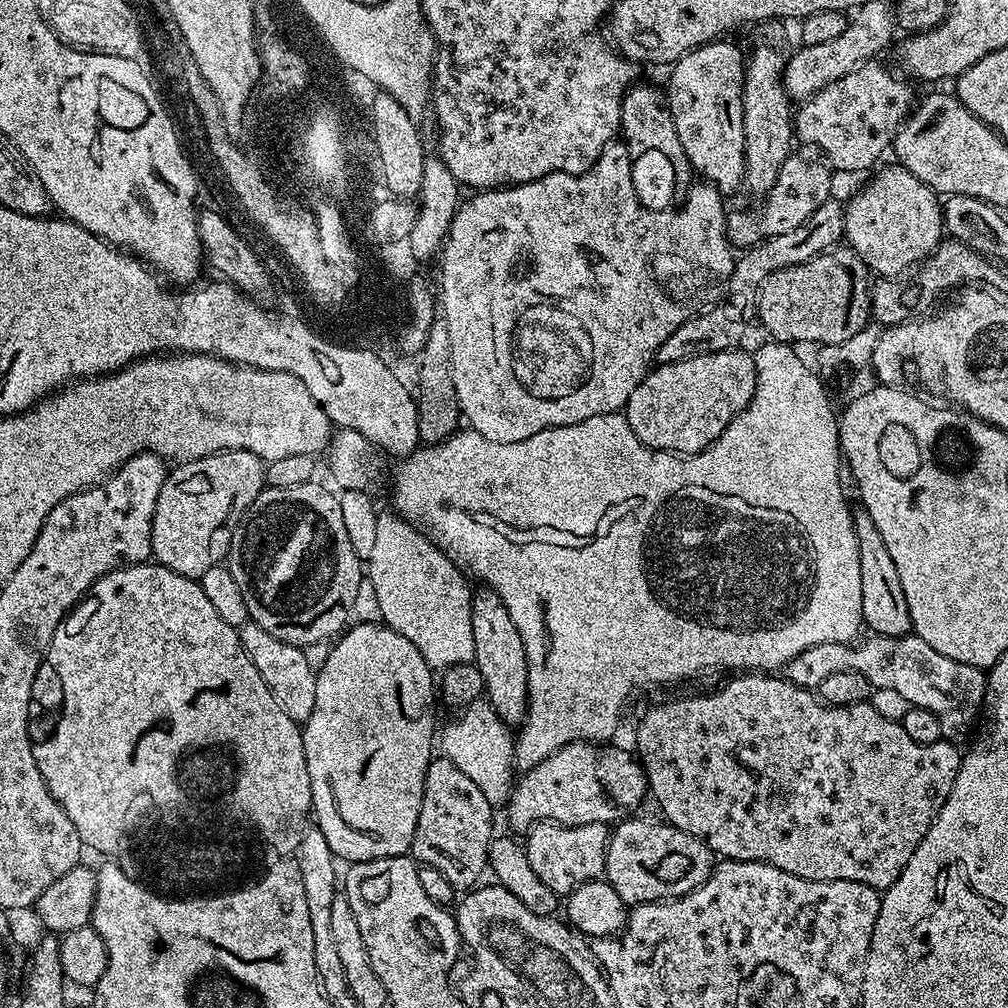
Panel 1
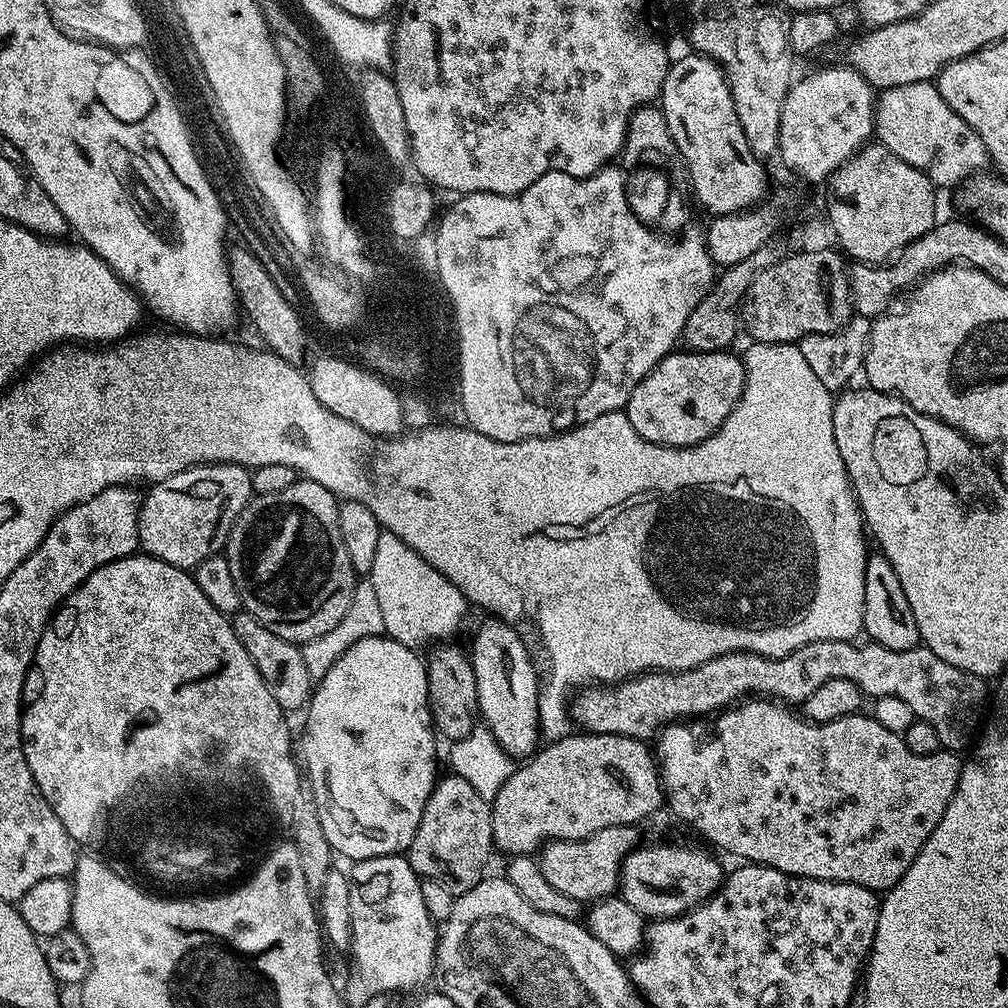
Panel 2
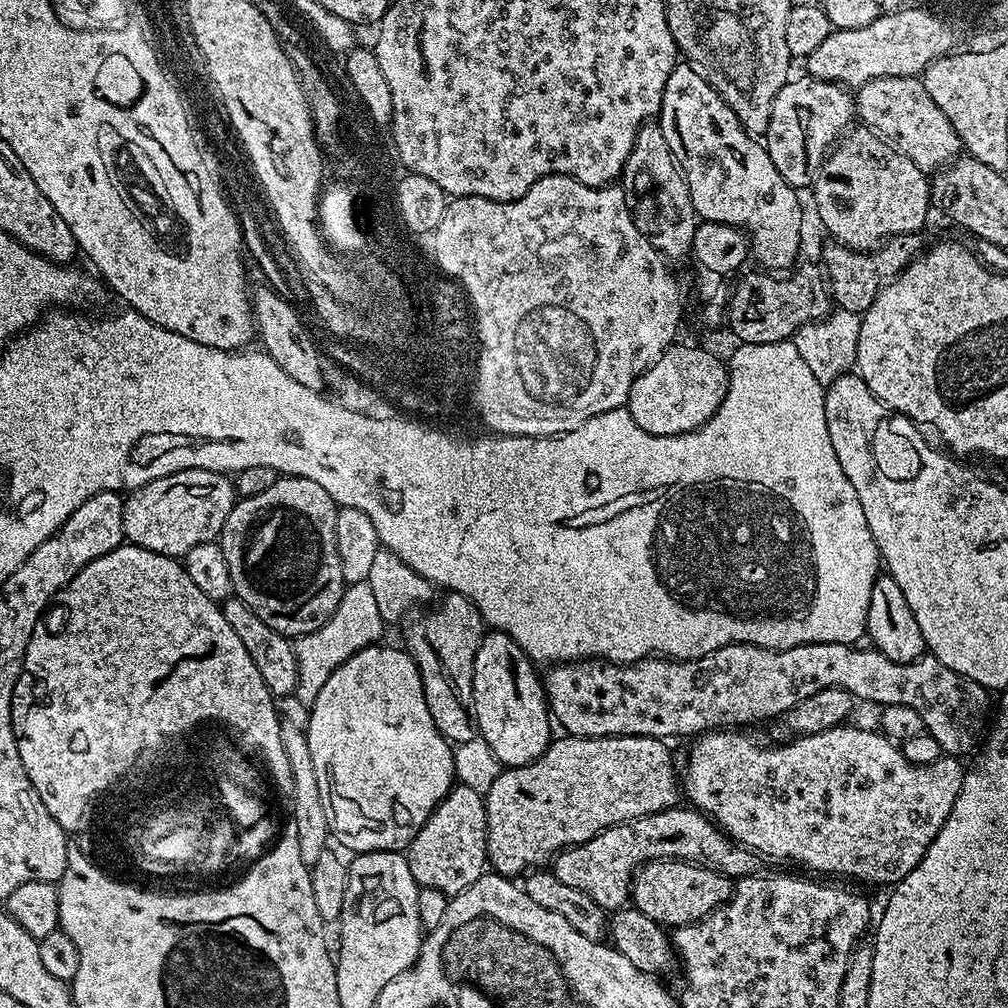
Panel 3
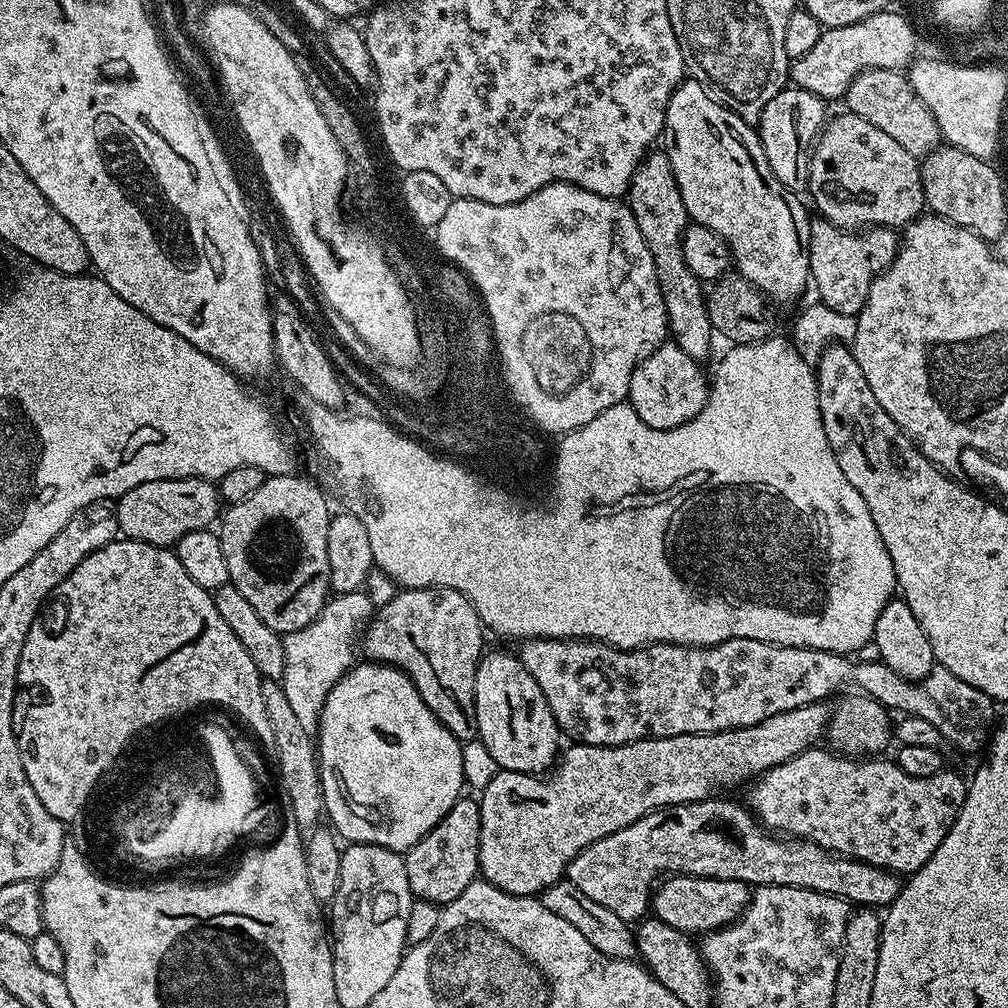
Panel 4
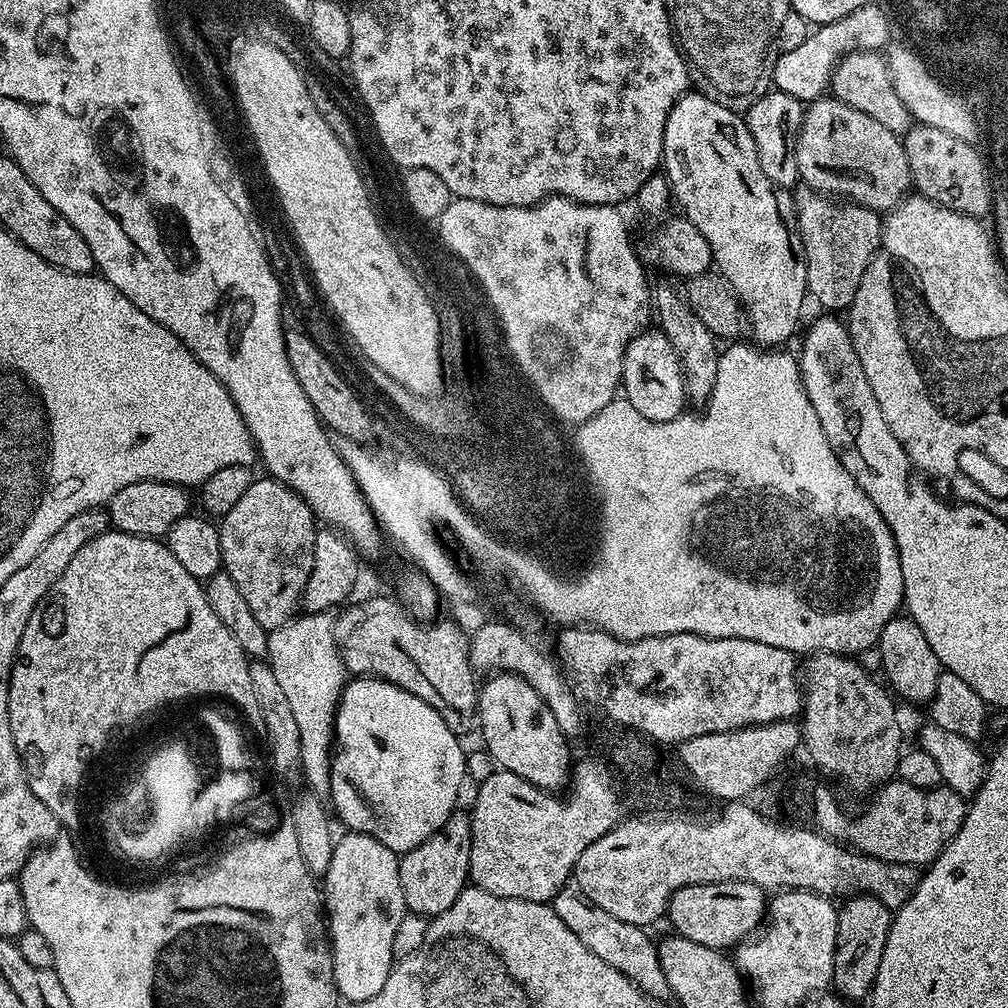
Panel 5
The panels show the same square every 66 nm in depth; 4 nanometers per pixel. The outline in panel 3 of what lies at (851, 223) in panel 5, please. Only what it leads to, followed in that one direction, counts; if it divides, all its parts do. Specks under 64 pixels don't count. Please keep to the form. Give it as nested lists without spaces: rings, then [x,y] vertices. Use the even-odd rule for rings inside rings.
[[[916,234],[893,236],[885,240],[878,250],[866,252],[857,252],[855,248],[845,248],[835,242],[829,243],[829,248],[824,252],[824,260],[822,259],[822,268],[826,273],[835,307],[842,311],[864,313],[872,305],[881,288],[889,280],[893,280],[911,260],[916,259],[921,251],[920,238]]]

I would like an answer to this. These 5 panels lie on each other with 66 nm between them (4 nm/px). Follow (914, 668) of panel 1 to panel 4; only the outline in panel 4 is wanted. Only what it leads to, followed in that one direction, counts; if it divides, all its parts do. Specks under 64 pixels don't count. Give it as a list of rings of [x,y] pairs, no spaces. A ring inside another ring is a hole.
[[[533,638],[523,641],[519,648],[522,666],[526,666],[534,682],[542,686],[550,714],[554,714],[561,733],[569,741],[590,746],[618,746],[635,740],[657,740],[678,734],[699,736],[754,726],[766,718],[774,718],[774,714],[827,701],[827,696],[847,684],[849,689],[876,700],[885,710],[925,719],[949,745],[952,743],[962,752],[983,751],[989,743],[996,718],[995,703],[988,695],[962,681],[958,674],[950,674],[950,670],[939,666],[932,667],[930,674],[917,682],[894,674],[894,670],[883,662],[857,663],[839,652],[778,646],[754,638],[730,638],[709,648],[687,648],[681,644],[615,648],[599,640]]]

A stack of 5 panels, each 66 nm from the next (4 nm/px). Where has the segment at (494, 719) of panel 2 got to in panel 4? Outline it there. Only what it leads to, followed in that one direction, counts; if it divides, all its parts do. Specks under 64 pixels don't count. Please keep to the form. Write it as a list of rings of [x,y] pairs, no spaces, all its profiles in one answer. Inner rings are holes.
[[[490,652],[476,667],[477,737],[490,750],[497,769],[531,776],[547,773],[558,759],[556,743],[562,740],[562,733],[550,714],[546,694],[517,655]]]

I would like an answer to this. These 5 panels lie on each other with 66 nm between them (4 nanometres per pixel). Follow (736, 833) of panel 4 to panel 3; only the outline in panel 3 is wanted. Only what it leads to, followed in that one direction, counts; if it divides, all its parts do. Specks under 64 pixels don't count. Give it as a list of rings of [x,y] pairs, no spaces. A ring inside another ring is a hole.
[[[677,806],[661,812],[651,812],[649,816],[608,828],[586,842],[564,849],[554,861],[554,871],[558,882],[566,882],[566,886],[582,890],[582,894],[589,896],[598,907],[619,910],[629,903],[636,869],[649,864],[651,860],[689,860],[691,864],[703,864],[705,868],[713,868],[715,872],[729,878],[755,876],[758,872],[757,853],[737,844],[715,820],[709,820],[703,812],[698,812],[691,806]]]

